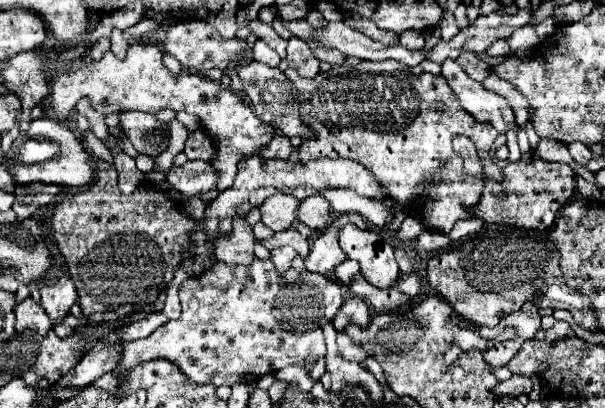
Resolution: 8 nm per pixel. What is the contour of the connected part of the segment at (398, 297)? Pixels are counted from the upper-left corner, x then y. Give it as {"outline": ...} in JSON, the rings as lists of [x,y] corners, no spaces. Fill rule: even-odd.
{"outline":[[[354,275],[354,279],[350,281],[350,291],[354,295],[358,295],[360,299],[364,299],[370,307],[374,307],[374,311],[378,313],[384,313],[384,311],[392,311],[392,309],[398,309],[402,307],[404,303],[410,301],[410,297],[402,295],[400,291],[396,289],[386,289],[386,291],[380,291],[376,289],[374,285],[366,283],[366,279],[362,279],[362,275]]]}

